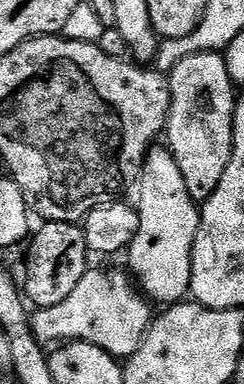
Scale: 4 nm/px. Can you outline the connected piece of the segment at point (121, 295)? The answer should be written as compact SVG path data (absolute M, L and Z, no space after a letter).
M87 269L84 280L80 280L76 289L64 300L60 300L60 304L43 306L33 311L34 335L43 344L87 342L104 348L104 352L108 352L113 358L131 358L145 340L146 333L150 331L151 303L125 269L94 269Z

